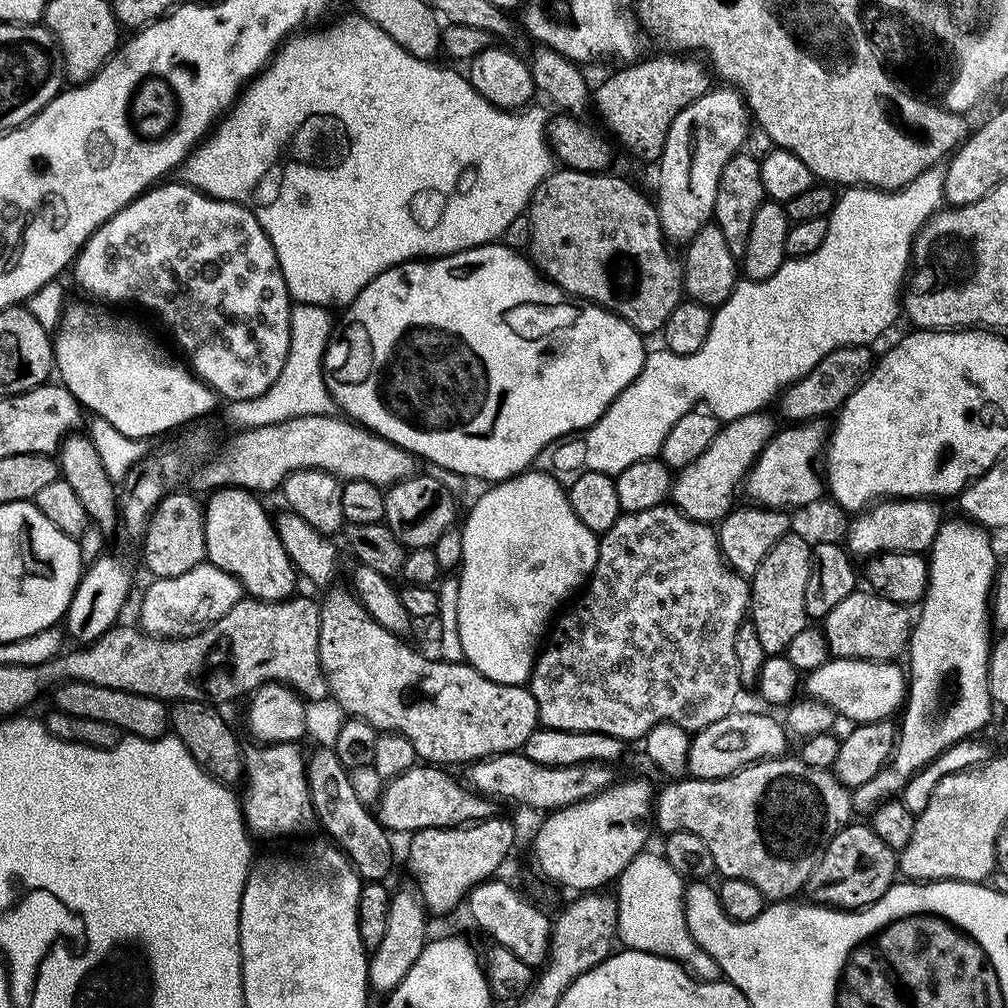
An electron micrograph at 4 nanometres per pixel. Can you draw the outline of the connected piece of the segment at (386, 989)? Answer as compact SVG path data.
M415 887L400 888L391 893L392 901L386 914L386 934L377 948L371 949L368 958L368 983L373 993L387 994L393 992L410 974L410 966L418 962L418 954L422 954L424 945L429 939L429 913L424 906L424 900Z

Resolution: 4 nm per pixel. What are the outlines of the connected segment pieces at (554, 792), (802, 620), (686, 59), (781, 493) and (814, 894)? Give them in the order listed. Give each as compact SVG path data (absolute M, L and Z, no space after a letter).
M519 751L504 752L500 756L485 756L467 765L466 783L473 792L487 796L493 802L509 800L512 804L525 804L528 808L559 810L597 796L604 789L612 787L613 769L606 764L575 764L551 768L530 762Z
M789 534L766 554L762 566L750 577L750 623L762 642L765 657L787 653L791 640L809 627L806 614L806 578L810 578L812 545Z
M692 54L663 55L617 67L620 69L613 76L606 77L594 88L594 108L600 111L609 130L616 132L621 146L630 155L652 162L659 161L674 118L678 118L686 106L705 96L714 84L709 65L703 59L695 60Z
M817 418L792 422L784 427L772 433L770 442L766 442L762 454L758 454L754 466L748 472L748 479L742 485L743 495L748 495L752 499L749 501L761 508L797 510L821 499L826 492L821 465L819 468L815 460L825 455L830 435L829 425Z
M849 822L831 842L826 846L818 866L808 875L806 885L807 899L814 904L822 904L829 908L839 908L841 910L859 910L867 908L868 905L878 902L890 890L898 880L898 852L891 849L878 836L875 830L867 823L856 824Z

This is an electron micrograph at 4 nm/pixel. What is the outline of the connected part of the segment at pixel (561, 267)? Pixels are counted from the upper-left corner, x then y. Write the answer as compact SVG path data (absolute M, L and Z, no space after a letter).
M563 166L551 172L538 190L534 190L526 209L530 218L530 242L526 252L536 271L569 296L613 312L638 333L659 333L666 318L670 318L670 310L674 310L685 295L684 269L681 261L672 257L673 249L664 239L655 203L622 177L608 175L607 171L580 172Z

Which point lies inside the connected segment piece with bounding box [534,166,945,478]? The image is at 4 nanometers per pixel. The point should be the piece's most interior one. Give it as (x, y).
(769, 333)

